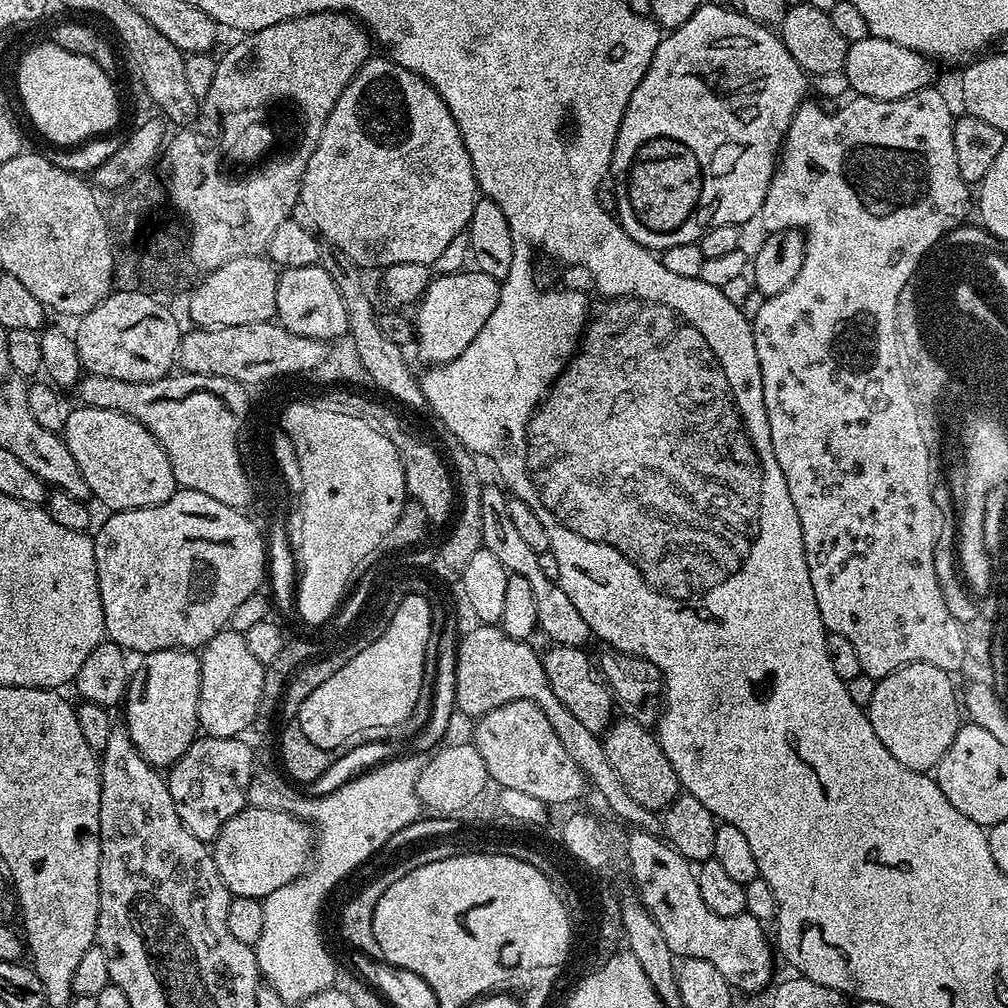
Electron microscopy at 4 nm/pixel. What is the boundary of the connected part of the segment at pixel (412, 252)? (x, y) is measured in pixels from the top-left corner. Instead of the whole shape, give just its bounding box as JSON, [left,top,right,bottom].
[299,58,478,270]

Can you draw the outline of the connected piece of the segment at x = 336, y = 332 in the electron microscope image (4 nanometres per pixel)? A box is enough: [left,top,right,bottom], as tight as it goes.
[275,264,348,342]

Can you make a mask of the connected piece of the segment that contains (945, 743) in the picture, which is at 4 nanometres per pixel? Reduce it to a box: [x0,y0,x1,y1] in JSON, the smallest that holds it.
[866,664,962,773]

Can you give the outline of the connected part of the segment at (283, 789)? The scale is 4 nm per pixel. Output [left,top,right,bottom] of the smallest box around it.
[248,756,421,1006]

